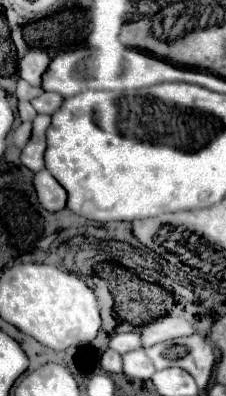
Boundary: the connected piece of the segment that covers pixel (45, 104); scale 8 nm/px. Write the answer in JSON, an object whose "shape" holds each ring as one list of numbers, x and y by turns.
{"shape":[[42,93,42,95,38,95,36,99,32,99,30,103,34,105,34,109,36,109,38,113,52,115,52,113,62,105,62,101,64,101,64,97,58,95,58,93]]}

